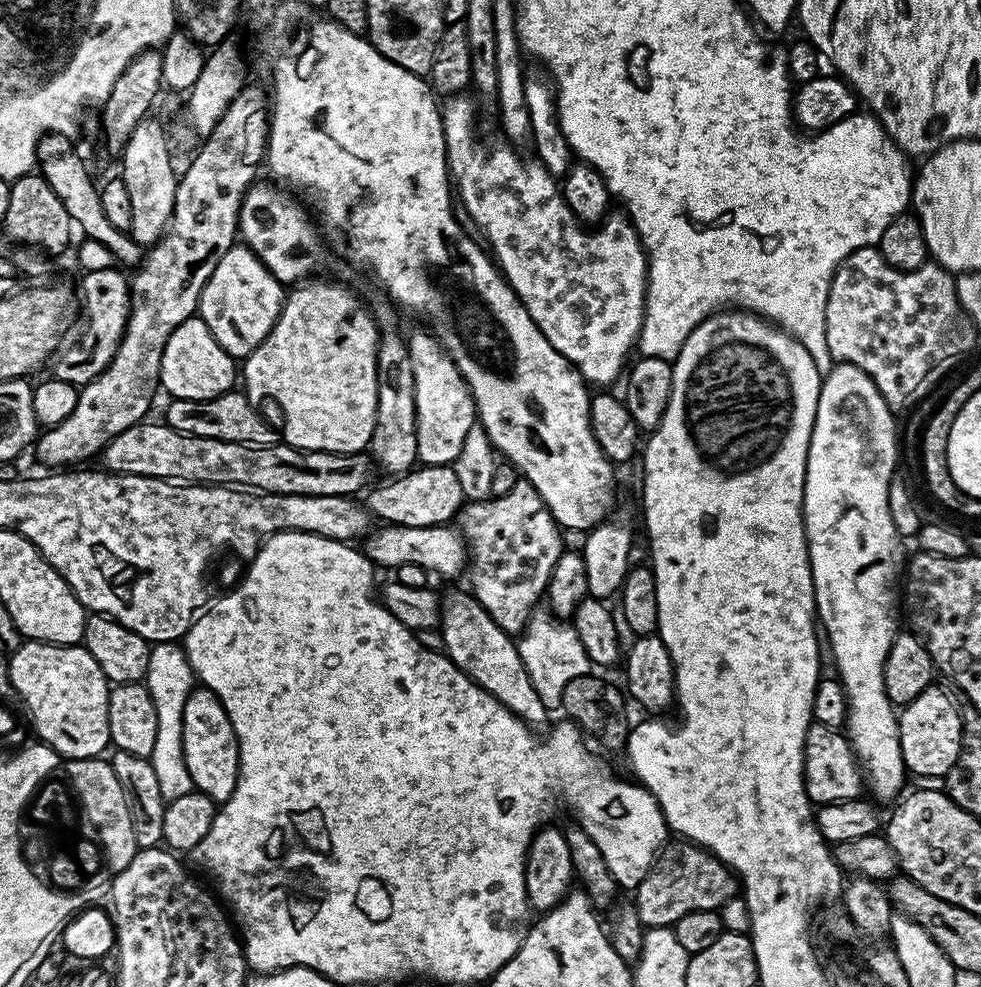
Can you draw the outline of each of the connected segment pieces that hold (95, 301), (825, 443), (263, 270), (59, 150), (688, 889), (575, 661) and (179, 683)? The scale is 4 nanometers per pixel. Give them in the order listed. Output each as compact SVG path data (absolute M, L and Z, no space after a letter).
M116 266L83 273L84 281L81 282L80 288L84 291L84 312L88 315L88 329L85 330L80 344L72 344L68 349L65 347L55 357L51 365L51 375L55 379L65 380L77 386L86 385L94 377L101 376L114 358L128 325L128 315L132 313L130 280L119 271L124 273Z
M837 363L823 377L820 385L804 479L804 529L808 535L816 615L822 625L823 635L824 632L828 635L832 656L840 671L838 679L844 686L844 693L848 695L848 742L862 765L867 787L870 792L872 788L877 801L895 801L905 791L906 777L902 746L898 738L898 716L888 700L884 685L884 663L890 654L892 640L898 635L892 607L895 604L897 607L898 577L906 568L905 541L896 532L888 505L888 487L897 471L896 420L897 417L886 406L882 394L878 394L878 386L874 386L870 377L858 370L858 366Z
M234 246L226 250L226 254L222 254L222 262L214 266L214 274L210 274L200 295L198 315L202 322L206 322L210 334L214 334L214 342L218 342L222 350L229 352L233 358L243 358L264 341L270 330L274 330L274 322L278 322L285 299L285 285L274 278L272 271L247 246Z
M49 132L40 139L40 144L36 147L36 159L39 161L41 176L61 199L73 223L79 229L82 228L85 237L102 242L112 252L119 265L139 267L146 255L143 245L133 240L129 233L118 230L107 221L106 214L102 211L98 186L94 184L83 158L72 149L72 143L73 137L57 132Z
M691 842L676 843L680 844L669 843L657 855L652 871L634 890L634 916L645 929L669 927L676 924L682 914L690 914L694 910L715 912L728 900L733 899L735 892L732 891L737 891L738 884L733 873L711 852Z
M533 609L529 615L524 631L517 639L516 650L541 704L548 712L553 712L561 709L561 692L566 683L589 675L592 663L576 630L567 625L558 625L561 623L556 622L551 611L540 609Z
M174 642L158 643L149 649L144 685L154 703L155 717L158 718L158 733L149 760L154 766L158 787L167 802L194 790L182 746L182 714L188 693L194 688L194 677L181 645Z

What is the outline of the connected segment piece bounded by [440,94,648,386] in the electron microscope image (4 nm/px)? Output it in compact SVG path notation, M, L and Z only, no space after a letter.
M464 94L447 97L440 114L448 151L448 170L459 203L460 200L464 203L469 218L488 239L487 247L504 279L524 303L538 330L546 334L546 342L567 358L589 385L612 386L608 384L616 379L619 381L625 371L624 359L637 343L644 317L648 257L640 245L636 228L624 214L609 215L603 224L591 230L581 224L570 206L566 206L557 177L551 176L539 160L523 160L512 146L487 148L482 141L476 140L472 104L466 97Z

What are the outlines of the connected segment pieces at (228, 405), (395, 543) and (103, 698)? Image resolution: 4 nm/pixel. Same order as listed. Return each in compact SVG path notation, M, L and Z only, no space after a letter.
M243 391L223 392L218 394L218 398L206 398L205 400L172 398L167 402L169 403L168 409L165 410L163 419L171 428L182 434L194 434L198 438L218 438L226 442L257 446L277 443L277 429L248 401Z
M385 523L363 537L362 551L377 569L394 570L398 566L417 564L429 572L440 576L456 576L466 568L466 545L459 527L439 524L433 528L418 526L398 526Z
M25 639L15 652L11 653L8 660L8 674L12 679L12 685L16 691L19 703L24 703L28 707L28 712L32 715L32 724L36 727L36 732L41 741L52 747L57 757L63 758L65 761L81 760L82 758L90 758L91 756L100 756L104 747L109 747L112 735L110 734L110 726L108 725L108 694L110 691L110 682L102 674L102 670L98 666L98 662L94 662L94 658L88 653L87 648L77 646L75 644L43 644L40 640Z

